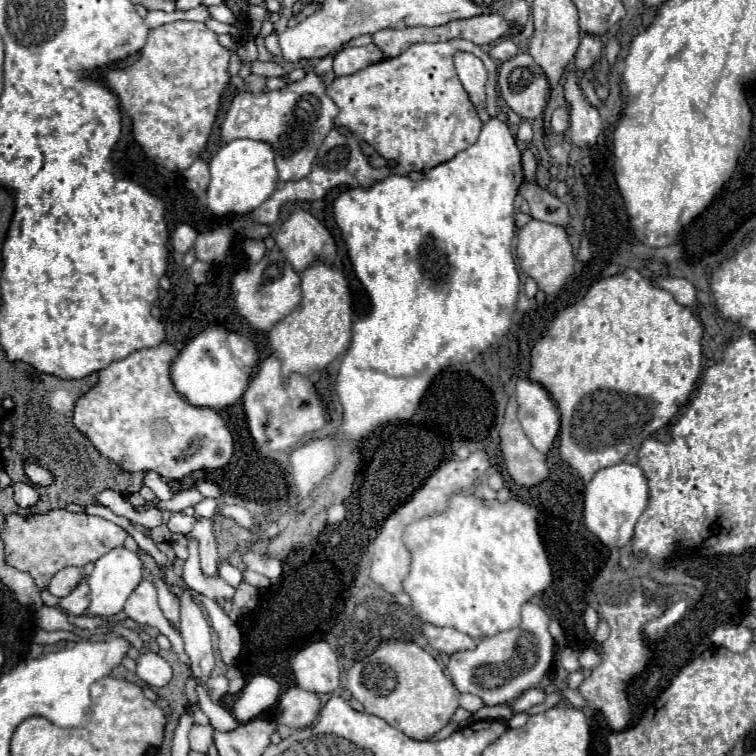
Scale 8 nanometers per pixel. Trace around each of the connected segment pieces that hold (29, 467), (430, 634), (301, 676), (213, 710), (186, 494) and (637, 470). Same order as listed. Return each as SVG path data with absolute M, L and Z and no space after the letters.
M31 460L25 462L25 474L27 474L29 482L31 482L31 484L37 484L37 486L47 486L47 484L53 482L51 472L43 470L39 464L35 464L35 462L31 462Z
M433 624L423 626L423 636L427 638L429 646L433 646L435 650L445 652L445 654L455 654L455 652L475 646L475 640L471 636L461 634L453 628L439 628Z
M313 640L291 654L291 668L301 688L315 694L329 694L339 686L337 654L327 640Z
M197 680L197 696L199 696L199 708L209 716L213 728L217 728L217 730L231 730L231 728L235 728L235 724L239 724L231 716L231 712L227 712L223 706L219 706L217 702L213 702L209 698L209 694L203 690L199 680Z
M189 488L189 490L177 492L173 500L167 500L167 502L161 500L157 506L159 506L161 510L169 510L169 512L183 512L185 508L195 506L195 504L201 502L201 500L203 500L203 496L201 496L195 488Z
M619 462L615 466L601 468L585 488L585 508L583 508L585 526L609 548L621 548L633 538L635 522L647 508L647 500L649 500L649 484L639 464Z

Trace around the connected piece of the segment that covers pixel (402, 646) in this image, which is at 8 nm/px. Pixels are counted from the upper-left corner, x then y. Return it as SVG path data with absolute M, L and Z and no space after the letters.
M405 640L381 642L371 656L355 662L347 670L345 688L365 706L365 712L387 720L415 740L437 734L459 708L459 692L443 666L427 650Z

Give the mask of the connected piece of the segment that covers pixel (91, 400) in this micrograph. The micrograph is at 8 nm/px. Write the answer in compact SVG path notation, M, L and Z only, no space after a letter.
M163 342L155 348L133 352L127 358L117 360L109 364L105 370L101 370L99 382L75 404L75 428L79 428L79 432L83 432L95 444L95 448L99 448L103 456L115 460L127 472L155 470L157 474L169 480L181 480L195 470L223 468L233 456L233 436L223 418L211 408L191 406L175 390L169 376L169 368L175 356L177 348L169 342Z

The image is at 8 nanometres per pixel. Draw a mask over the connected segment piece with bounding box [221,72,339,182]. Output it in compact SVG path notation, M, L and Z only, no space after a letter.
M309 72L299 82L289 82L287 88L277 92L249 94L241 92L233 98L231 108L221 124L221 140L231 142L237 138L249 138L271 144L275 152L275 166L279 172L279 182L301 180L309 174L311 162L323 144L327 132L333 128L333 118L339 108L325 94L325 86L315 72Z

